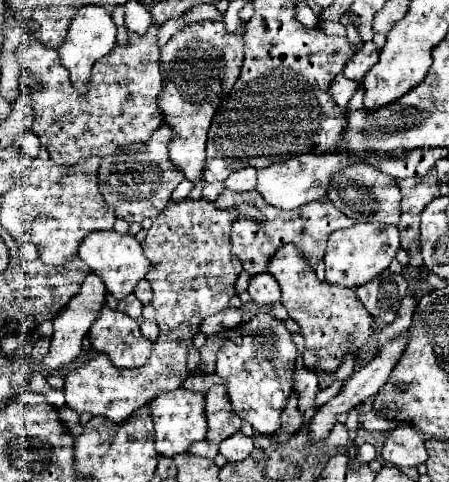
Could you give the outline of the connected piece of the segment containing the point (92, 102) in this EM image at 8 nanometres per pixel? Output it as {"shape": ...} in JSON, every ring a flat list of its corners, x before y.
{"shape":[[150,25,146,35,130,33,130,43,126,47,114,45,110,55,102,57,94,65,86,95,78,95,72,87,66,69,60,65,58,51,46,49,36,39,30,39,16,49,20,73,30,73,42,81,42,89,32,91,36,115,32,131,38,135,40,145,48,149,54,163,72,165,78,159,94,155,108,157,122,145,146,141,152,131,164,125,162,113,156,105,156,97,162,89,156,35,158,27]]}

